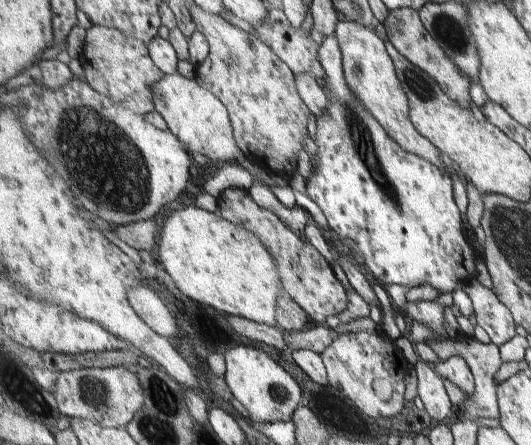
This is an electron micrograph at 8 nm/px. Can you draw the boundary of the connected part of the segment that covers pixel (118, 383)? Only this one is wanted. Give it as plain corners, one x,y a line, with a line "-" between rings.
123,367
79,368
60,372
53,393
63,416
92,420
107,428
127,426
145,404
145,388
141,388
137,372

